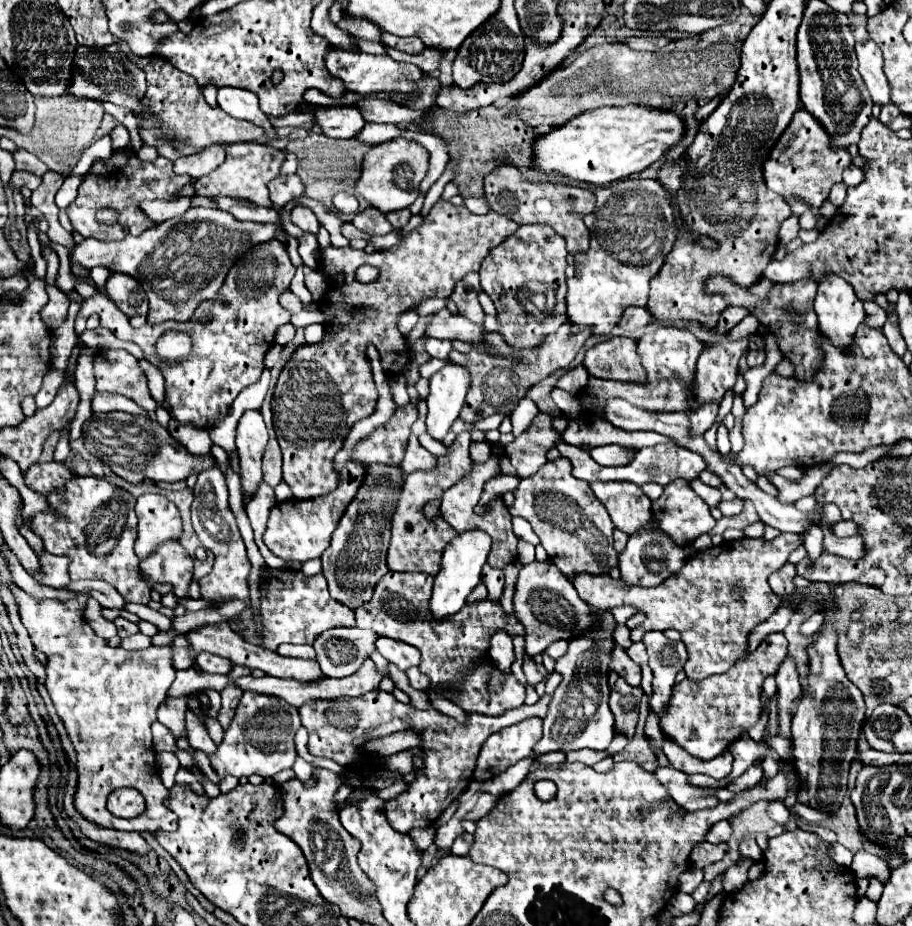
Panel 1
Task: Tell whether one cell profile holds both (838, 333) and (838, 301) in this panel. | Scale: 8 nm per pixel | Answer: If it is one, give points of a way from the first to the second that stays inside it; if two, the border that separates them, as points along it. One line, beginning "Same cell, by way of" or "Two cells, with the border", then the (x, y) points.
Same cell, by way of (842, 317)

